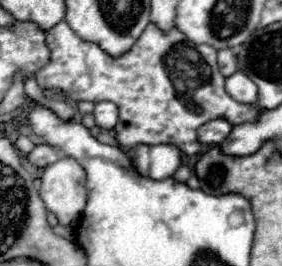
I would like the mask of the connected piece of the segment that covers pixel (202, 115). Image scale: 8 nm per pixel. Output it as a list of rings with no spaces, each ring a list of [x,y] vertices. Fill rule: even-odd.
[[[59,22],[51,30],[45,32],[47,48],[51,52],[49,62],[39,70],[39,86],[41,88],[61,88],[67,98],[79,102],[115,102],[119,108],[119,124],[117,124],[117,140],[123,148],[135,148],[137,144],[175,144],[185,154],[197,154],[197,128],[209,120],[225,118],[233,126],[251,122],[259,114],[259,106],[247,106],[233,100],[225,90],[225,78],[217,66],[217,50],[209,44],[193,44],[183,32],[177,28],[161,30],[157,24],[149,22],[137,42],[131,46],[129,52],[121,56],[107,54],[99,44],[85,42],[71,28],[67,22]]]

